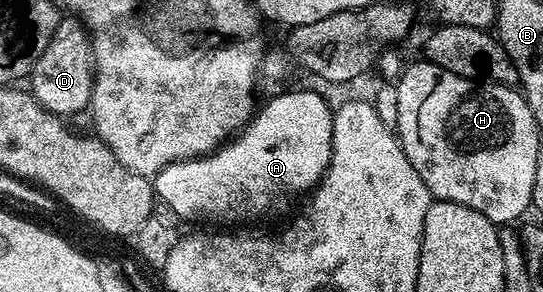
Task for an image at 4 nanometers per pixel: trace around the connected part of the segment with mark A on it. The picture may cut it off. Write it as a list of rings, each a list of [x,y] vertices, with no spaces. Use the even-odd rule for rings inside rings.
[[[283,92],[273,97],[264,108],[262,105],[246,128],[230,142],[206,156],[194,160],[178,160],[155,173],[155,195],[162,203],[164,200],[167,203],[164,205],[179,218],[236,216],[243,220],[246,216],[259,216],[278,196],[287,196],[290,192],[306,193],[319,183],[331,161],[332,115],[332,105],[327,105],[315,92]]]

